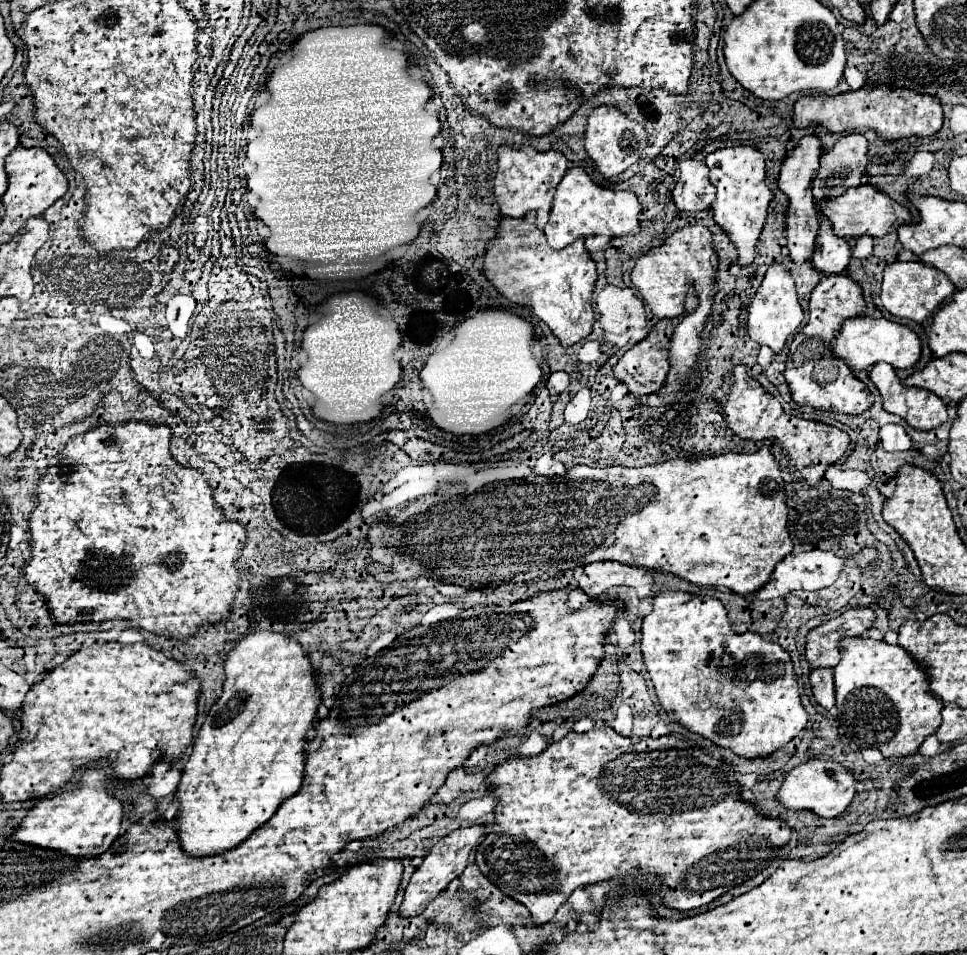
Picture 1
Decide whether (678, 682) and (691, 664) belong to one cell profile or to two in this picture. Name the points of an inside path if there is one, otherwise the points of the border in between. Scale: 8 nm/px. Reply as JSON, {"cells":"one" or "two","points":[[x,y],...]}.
{"cells":"one","points":[[678,678]]}

